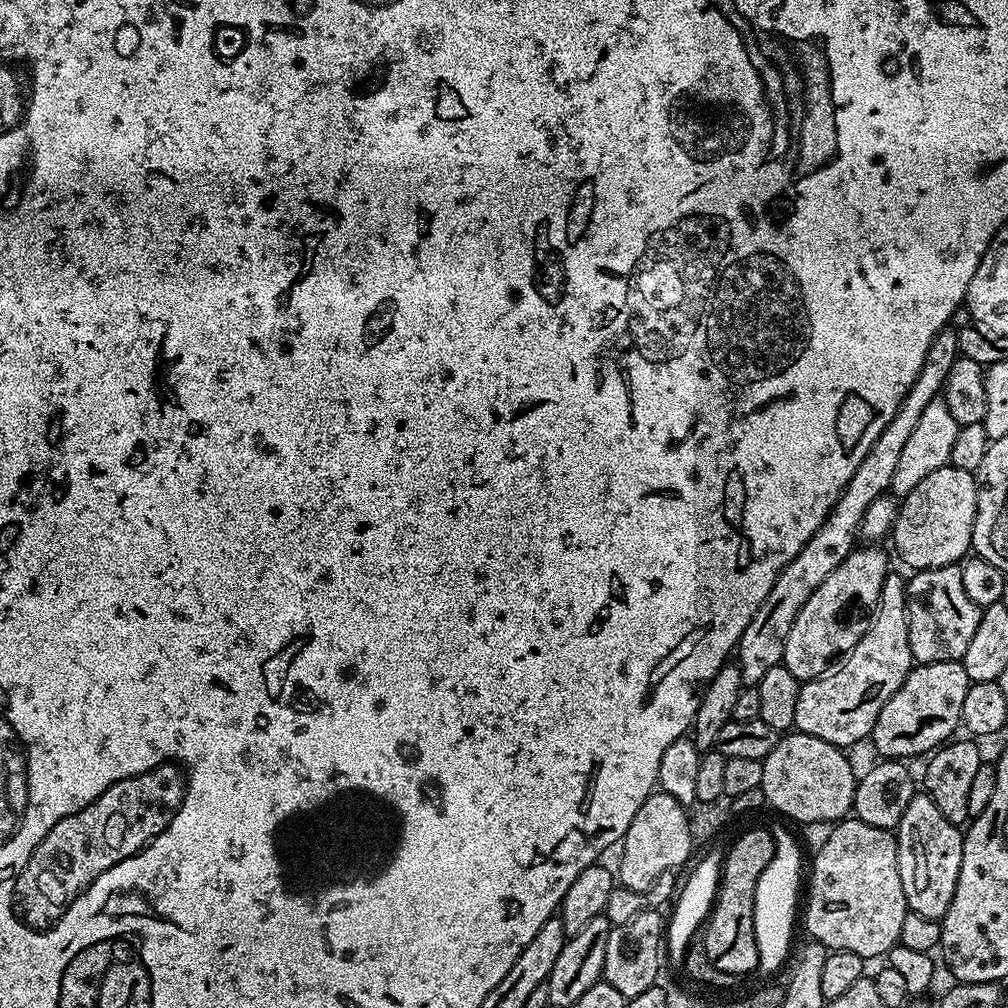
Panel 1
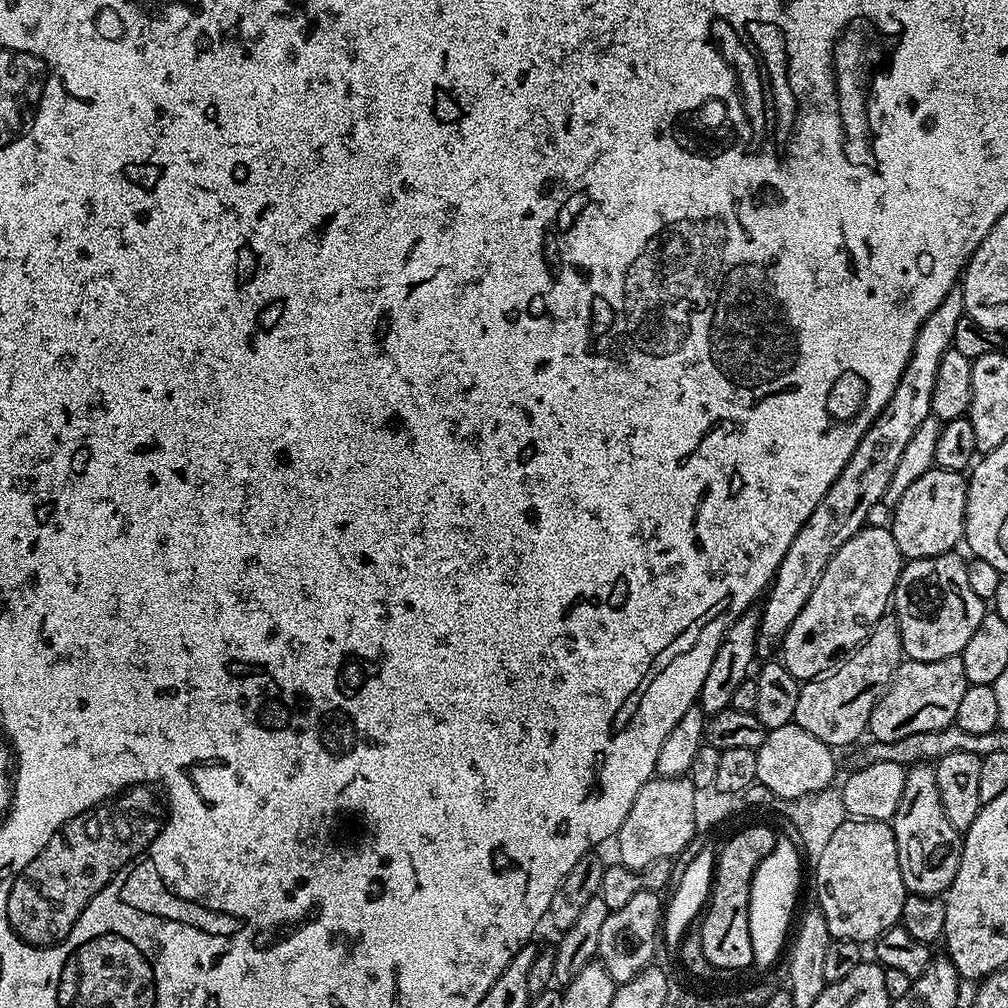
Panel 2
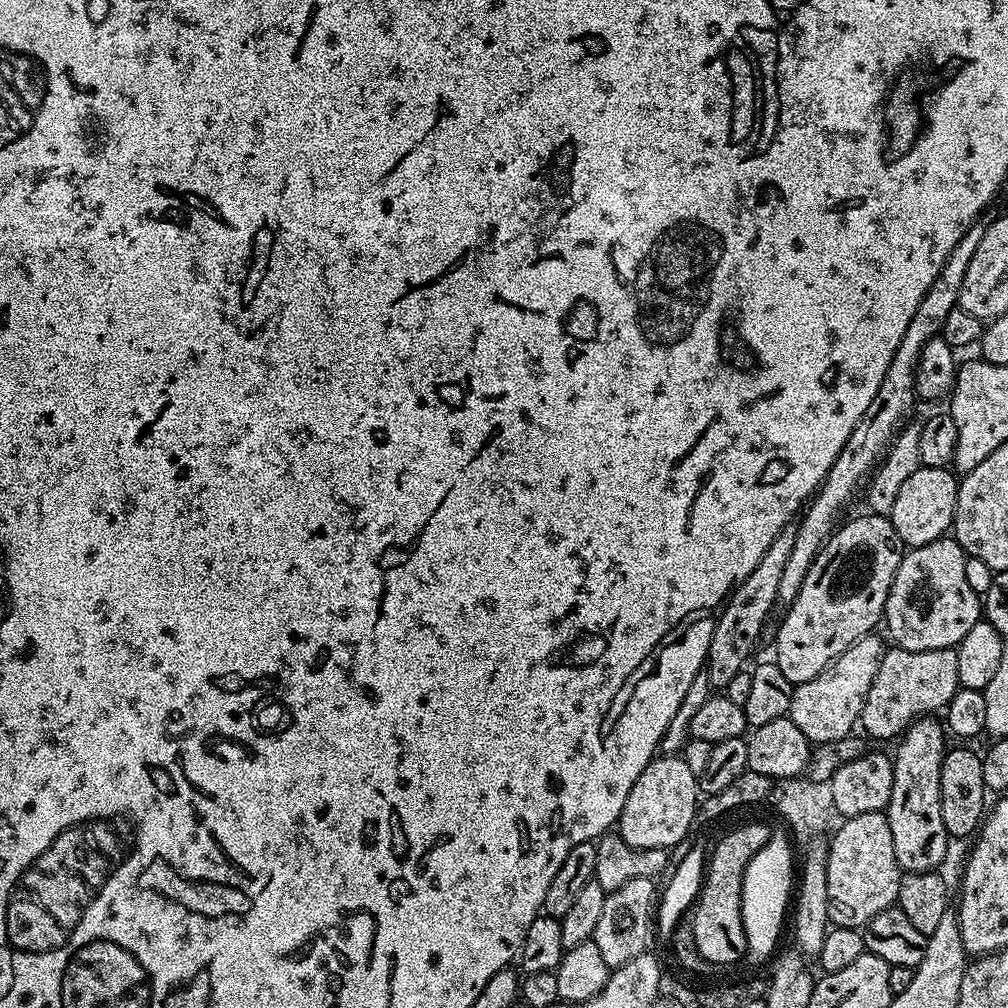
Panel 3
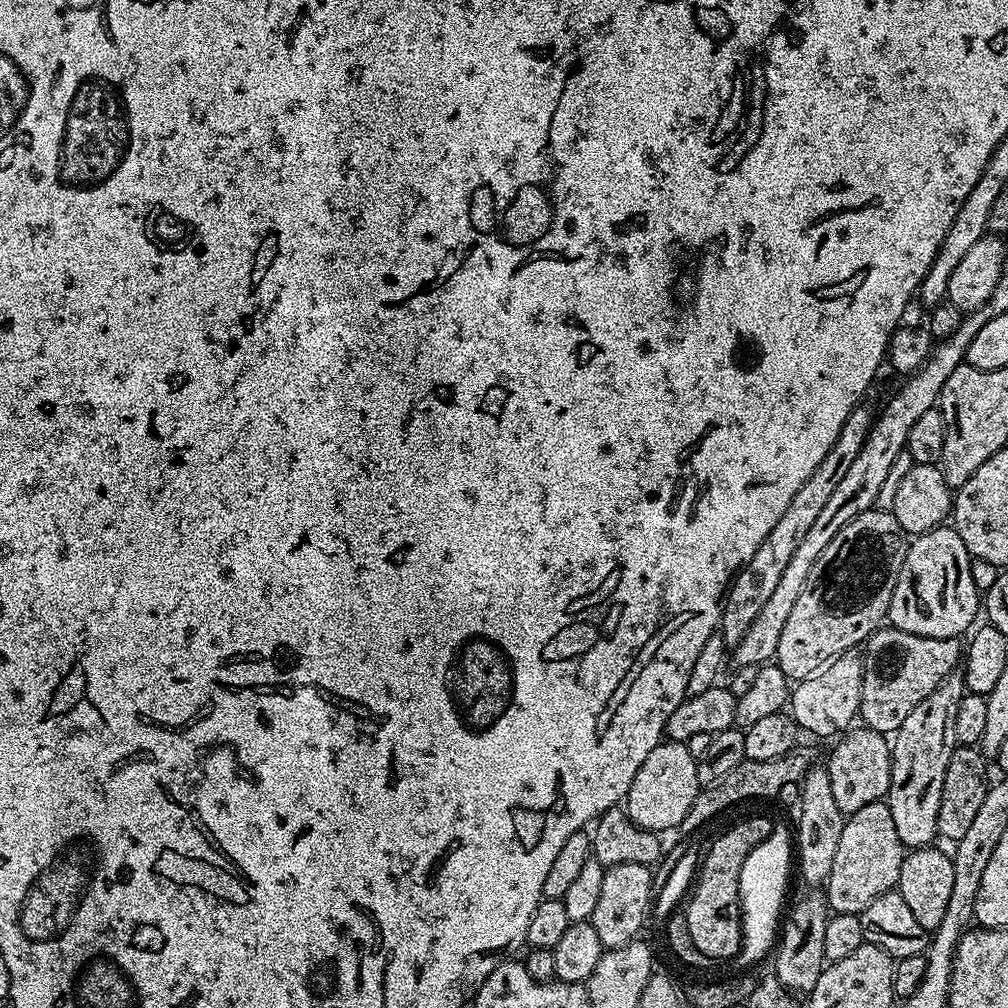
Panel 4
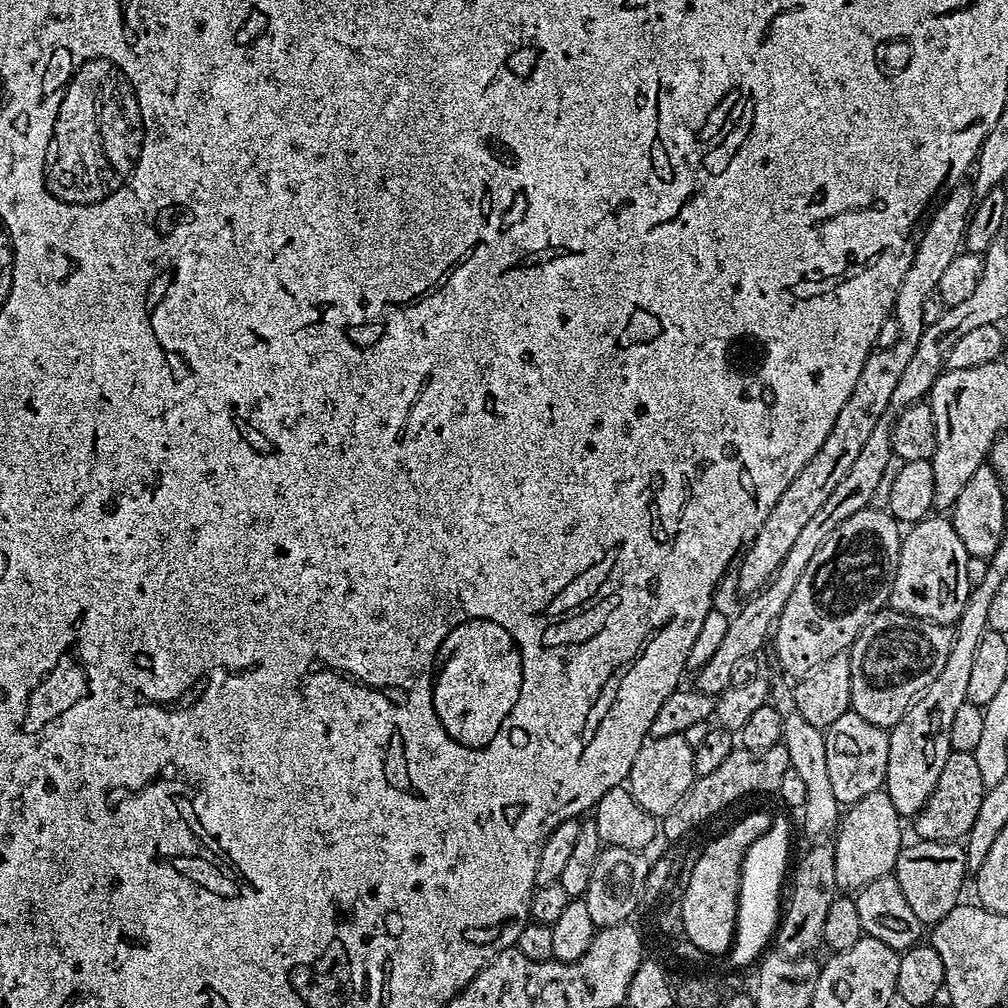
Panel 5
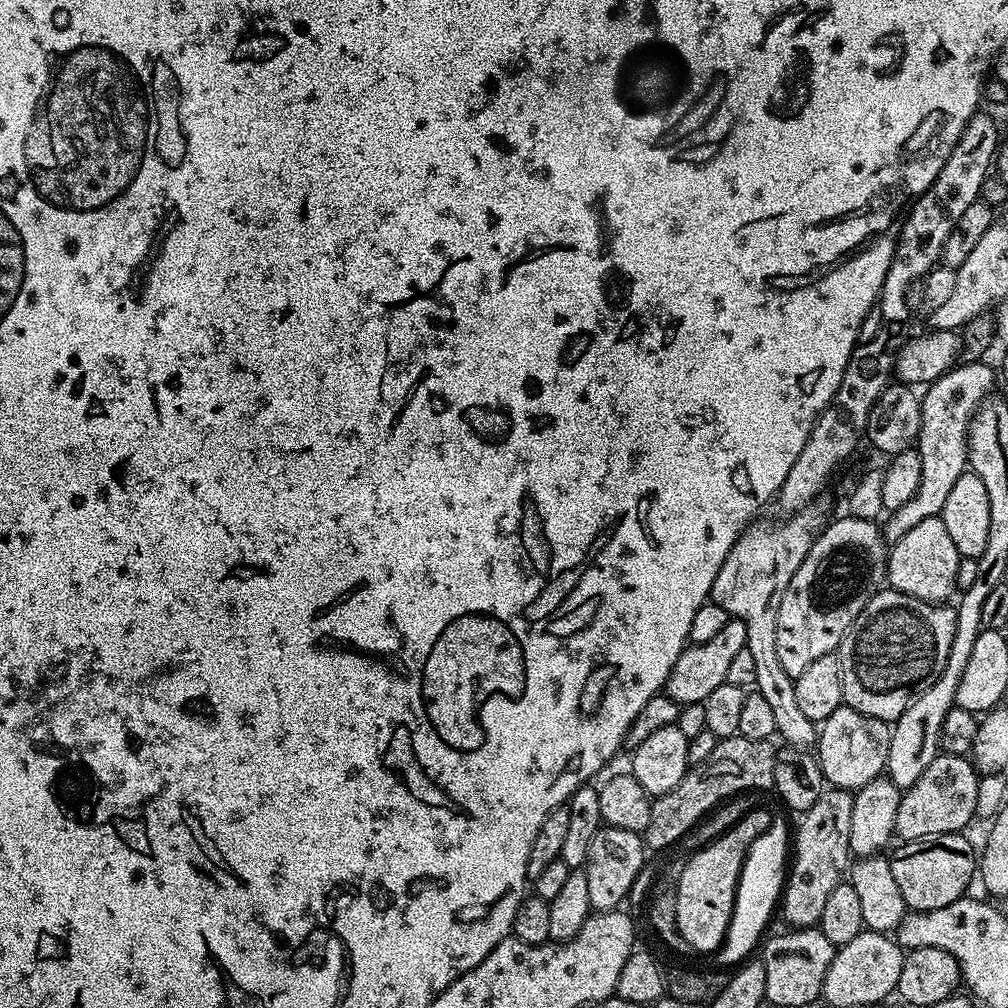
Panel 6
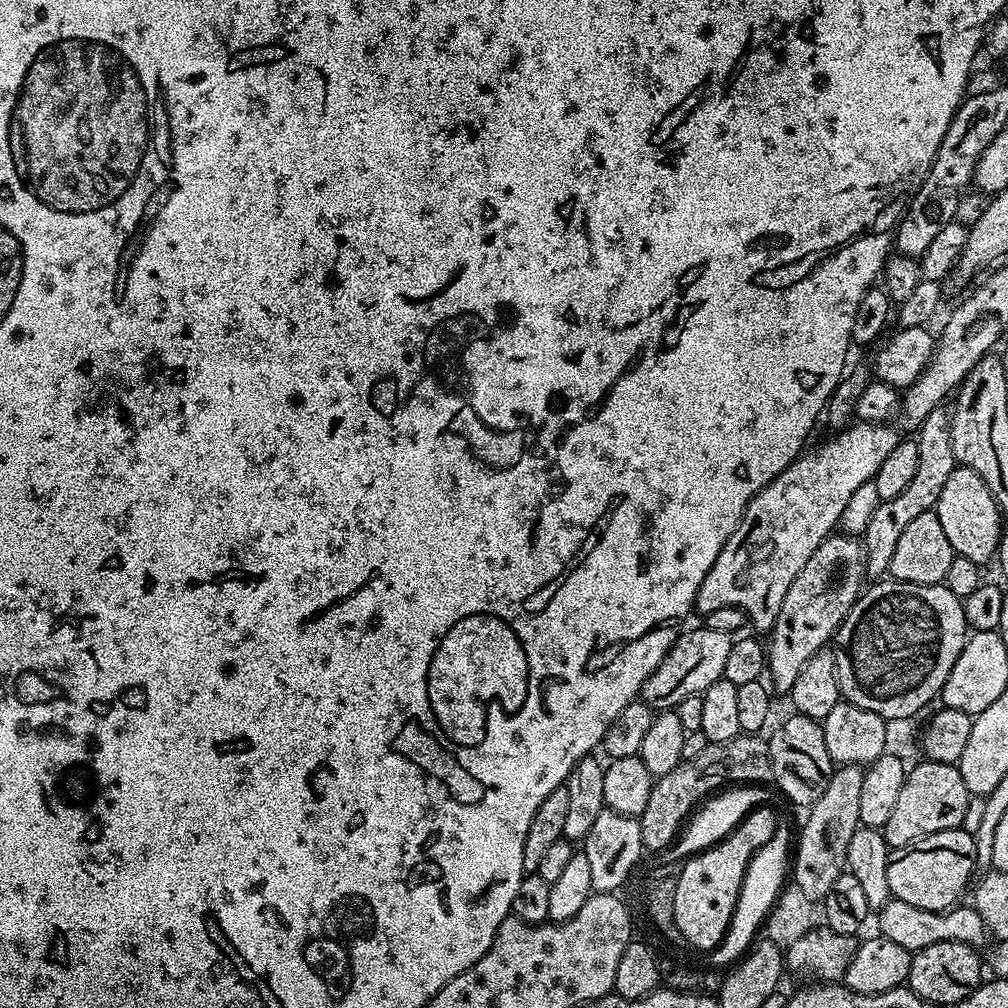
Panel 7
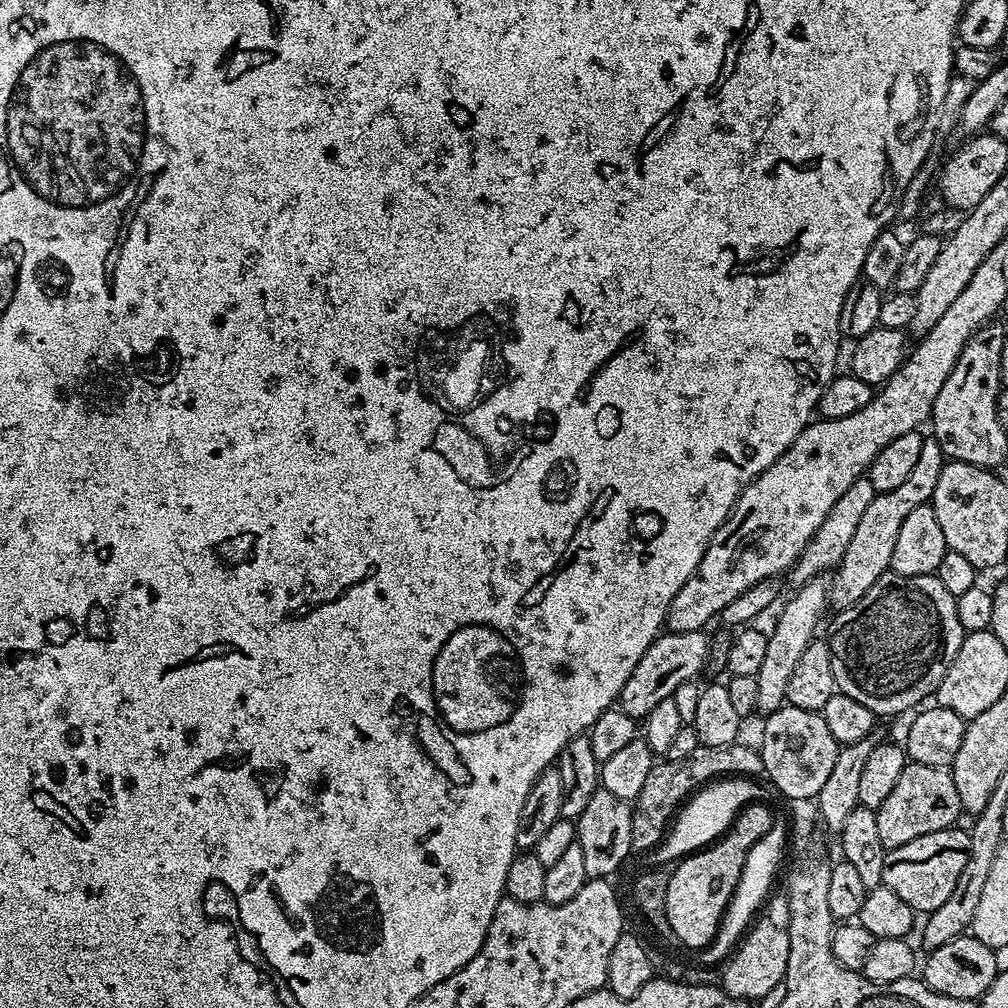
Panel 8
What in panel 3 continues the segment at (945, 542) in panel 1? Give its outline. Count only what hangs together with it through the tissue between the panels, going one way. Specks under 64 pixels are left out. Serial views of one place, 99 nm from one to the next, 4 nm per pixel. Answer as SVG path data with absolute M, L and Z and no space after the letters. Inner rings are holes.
M921 466L902 482L894 508L890 515L900 543L908 548L926 546L926 542L940 539L951 529L956 513L956 495L960 489L958 476L948 468L925 468Z

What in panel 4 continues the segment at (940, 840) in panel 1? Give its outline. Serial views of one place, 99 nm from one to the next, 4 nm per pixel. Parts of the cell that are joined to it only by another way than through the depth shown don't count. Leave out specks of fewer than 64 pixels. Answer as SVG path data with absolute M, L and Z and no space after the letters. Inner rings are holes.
M957 670L946 674L942 682L929 696L922 698L910 714L906 714L906 722L891 737L892 769L890 770L890 786L886 803L890 806L890 814L894 814L894 827L898 829L898 838L905 849L915 850L927 848L937 839L938 806L942 802L942 782L946 778L946 766L950 766L950 754L958 747L954 734L954 721L958 715L958 702L966 695L963 671Z

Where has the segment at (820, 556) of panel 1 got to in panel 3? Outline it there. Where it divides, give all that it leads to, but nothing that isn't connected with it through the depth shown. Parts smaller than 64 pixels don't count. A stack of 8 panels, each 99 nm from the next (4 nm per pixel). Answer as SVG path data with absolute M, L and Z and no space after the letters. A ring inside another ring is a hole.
M983 223L972 224L970 230L966 230L966 234L954 246L954 250L950 250L942 270L938 270L938 278L934 278L934 286L930 286L930 290L926 290L926 298L918 302L918 310L914 310L914 318L910 318L910 326L906 326L906 334L902 334L902 342L898 342L898 350L878 386L878 394L874 394L874 402L866 406L866 414L862 414L858 426L854 426L854 434L850 434L846 446L842 446L842 454L838 454L834 466L830 466L828 476L807 505L803 513L805 516L796 528L794 550L790 552L790 559L786 562L786 570L782 570L782 582L778 586L778 600L781 605L791 604L792 599L800 593L806 574L816 560L816 556L824 549L833 532L845 519L844 511L847 510L848 503L859 492L861 495L862 489L880 467L902 425L912 416L910 415L912 407L915 406L916 400L918 401L916 363L922 354L922 346L926 346L930 338L941 335L943 326L946 325L946 318L959 305L962 278L966 278L970 258L974 258L974 250L978 250L978 242L982 242L984 230Z

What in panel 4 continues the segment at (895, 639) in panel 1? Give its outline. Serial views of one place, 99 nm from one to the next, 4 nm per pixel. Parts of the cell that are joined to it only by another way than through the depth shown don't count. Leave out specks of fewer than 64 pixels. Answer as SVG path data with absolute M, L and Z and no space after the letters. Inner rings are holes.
M853 650L838 654L828 664L822 665L813 676L799 681L790 692L790 715L797 729L813 732L816 736L836 738L853 727L860 711L864 657Z

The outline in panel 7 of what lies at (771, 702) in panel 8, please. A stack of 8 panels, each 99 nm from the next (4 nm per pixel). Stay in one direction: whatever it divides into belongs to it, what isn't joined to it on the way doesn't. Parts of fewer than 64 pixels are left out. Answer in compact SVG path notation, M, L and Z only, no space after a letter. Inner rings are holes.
M833 534L810 554L810 562L790 582L790 590L782 598L782 610L778 610L778 618L766 640L766 676L773 693L791 693L794 678L798 678L802 666L827 645L824 644L827 640L829 643L835 637L865 584L864 545L857 537Z

